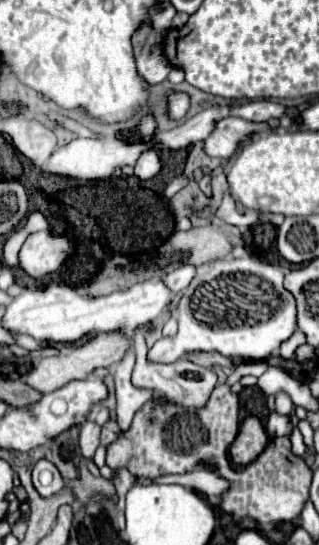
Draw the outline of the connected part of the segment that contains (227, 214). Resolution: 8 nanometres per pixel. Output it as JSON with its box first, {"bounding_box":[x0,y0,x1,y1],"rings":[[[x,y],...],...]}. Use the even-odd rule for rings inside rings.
{"bounding_box":[215,191,256,230],"rings":[[[226,191],[222,199],[222,204],[215,214],[218,218],[228,222],[241,230],[251,227],[256,222],[256,212],[250,210],[245,214],[241,214],[236,210],[235,200],[232,199],[232,195]]]}

